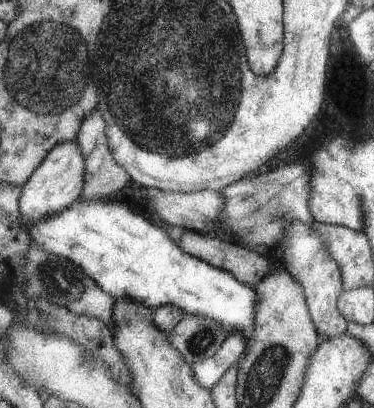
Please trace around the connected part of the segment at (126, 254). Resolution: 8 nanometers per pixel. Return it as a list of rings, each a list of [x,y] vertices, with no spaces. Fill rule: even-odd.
[[[78,199],[58,215],[26,225],[32,241],[51,254],[65,257],[78,266],[109,296],[128,299],[150,310],[171,305],[184,315],[212,318],[225,328],[226,337],[242,334],[250,338],[256,320],[257,291],[238,282],[230,271],[210,266],[195,258],[173,242],[162,225],[150,224],[129,210],[122,202],[112,199]]]

